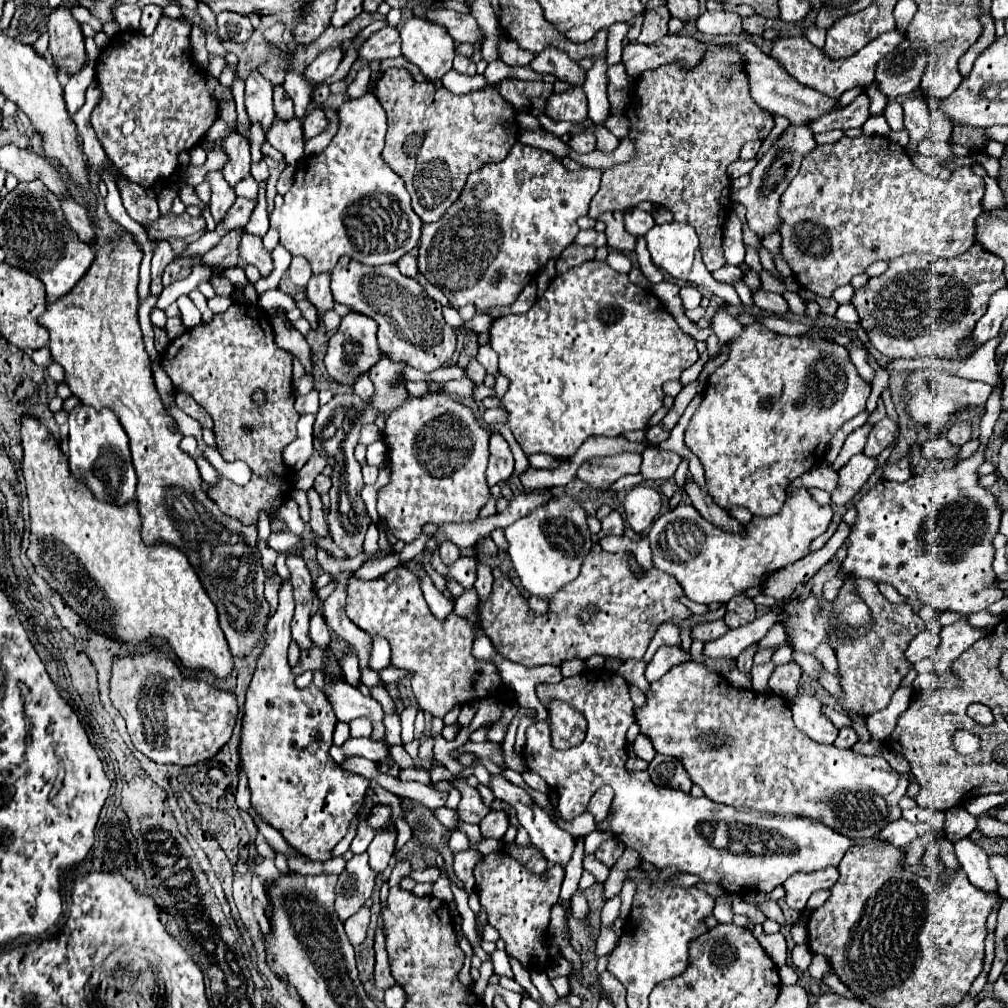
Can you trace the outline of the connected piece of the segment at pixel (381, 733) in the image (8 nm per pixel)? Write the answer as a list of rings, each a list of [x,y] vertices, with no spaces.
[[[338,679],[334,685],[326,685],[326,695],[334,707],[334,713],[340,721],[350,723],[356,717],[368,717],[372,721],[372,741],[384,743],[386,749],[392,745],[386,743],[386,729],[384,729],[384,711],[382,705],[372,699],[364,697],[358,689],[354,689],[350,683]]]

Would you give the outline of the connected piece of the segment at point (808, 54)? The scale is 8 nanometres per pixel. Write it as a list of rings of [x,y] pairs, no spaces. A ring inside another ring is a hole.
[[[890,31],[886,35],[880,35],[876,41],[871,41],[860,50],[860,53],[852,55],[850,59],[828,59],[824,57],[806,37],[780,37],[774,41],[774,49],[770,51],[772,57],[776,57],[786,71],[790,71],[792,77],[796,77],[800,83],[822,91],[830,97],[840,97],[844,91],[858,87],[858,85],[870,85],[874,80],[875,67],[880,59],[886,57],[886,53],[892,52],[892,49],[902,41],[904,37],[896,31]]]

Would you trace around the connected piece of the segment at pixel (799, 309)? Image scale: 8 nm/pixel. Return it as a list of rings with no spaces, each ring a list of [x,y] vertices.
[[[786,291],[782,296],[786,299],[790,310],[798,315],[805,314],[806,306],[805,301],[799,296],[799,294],[794,294],[796,292]]]

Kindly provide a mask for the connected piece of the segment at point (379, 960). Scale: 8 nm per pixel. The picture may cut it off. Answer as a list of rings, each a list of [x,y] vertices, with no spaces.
[[[378,927],[376,929],[376,969],[374,969],[374,981],[378,989],[388,989],[392,987],[396,981],[390,973],[390,961],[388,961],[388,953],[386,953],[386,939],[384,939],[384,931]]]

